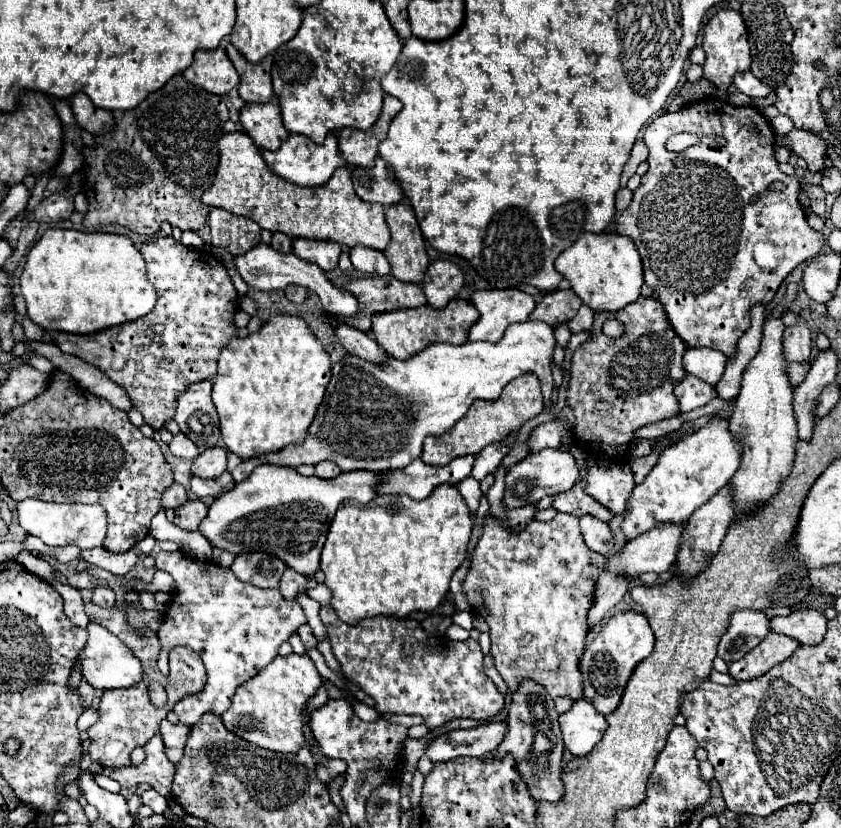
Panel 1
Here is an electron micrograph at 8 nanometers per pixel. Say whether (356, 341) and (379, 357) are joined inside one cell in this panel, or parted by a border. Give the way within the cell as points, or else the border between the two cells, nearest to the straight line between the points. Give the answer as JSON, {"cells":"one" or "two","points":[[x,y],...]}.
{"cells":"one","points":[[365,355]]}

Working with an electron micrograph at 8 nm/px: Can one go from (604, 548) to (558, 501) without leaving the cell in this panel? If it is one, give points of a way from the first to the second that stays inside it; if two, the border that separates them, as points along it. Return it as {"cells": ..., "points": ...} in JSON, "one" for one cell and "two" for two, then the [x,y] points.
{"cells":"two","points":[[580,519],[583,516],[591,515],[595,518],[598,518],[599,520],[602,520],[603,522],[608,523]]}

